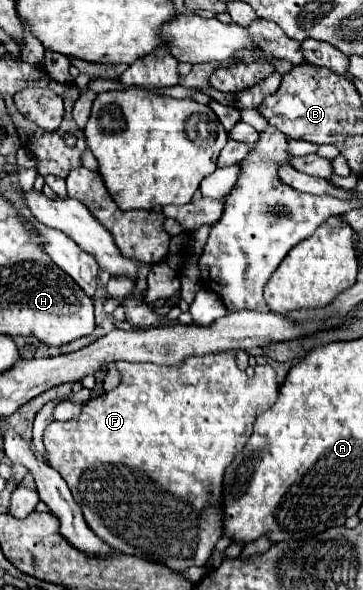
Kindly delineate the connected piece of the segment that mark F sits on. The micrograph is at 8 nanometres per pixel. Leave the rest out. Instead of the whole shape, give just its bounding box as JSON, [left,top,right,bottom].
[43,352,279,570]

